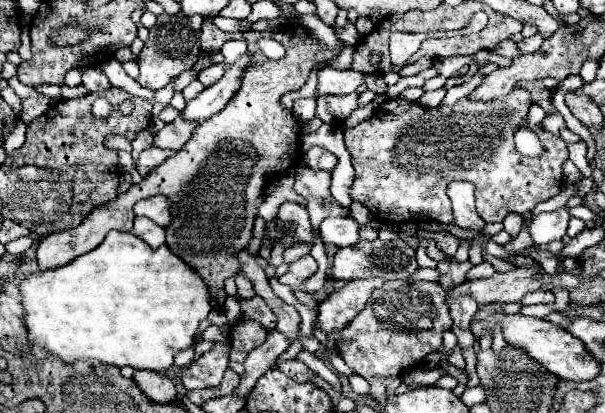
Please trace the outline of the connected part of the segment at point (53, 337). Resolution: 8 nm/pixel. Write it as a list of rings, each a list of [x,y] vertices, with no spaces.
[[[111,231],[105,241],[95,247],[93,251],[69,261],[67,265],[61,265],[57,269],[45,269],[45,271],[33,271],[29,273],[21,283],[19,283],[19,293],[21,293],[21,305],[25,309],[25,327],[27,327],[27,341],[29,341],[29,355],[37,357],[37,359],[45,359],[47,355],[55,355],[59,357],[63,363],[75,363],[79,359],[97,359],[101,363],[107,365],[115,365],[115,367],[133,367],[133,369],[151,369],[151,371],[165,371],[173,365],[173,357],[183,351],[189,349],[193,345],[193,337],[197,333],[199,323],[209,315],[211,305],[209,305],[209,289],[205,287],[203,279],[189,269],[189,265],[185,265],[177,255],[173,255],[167,245],[161,245],[159,249],[151,249],[149,245],[145,245],[145,241],[141,241],[139,237],[135,237],[133,233],[121,233],[121,231]]]

